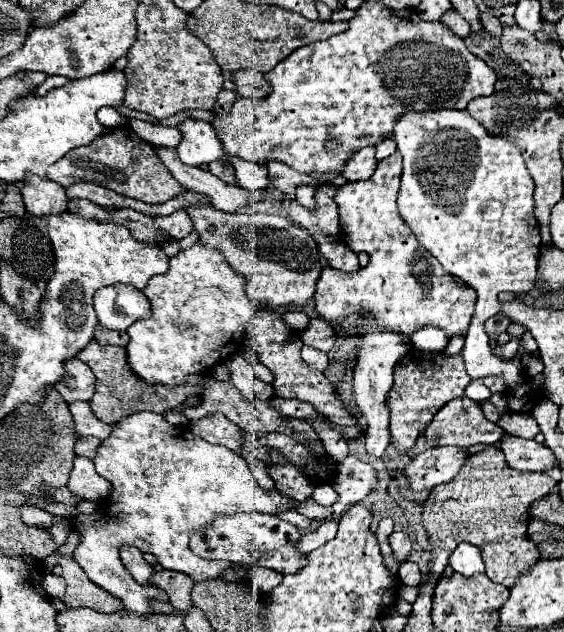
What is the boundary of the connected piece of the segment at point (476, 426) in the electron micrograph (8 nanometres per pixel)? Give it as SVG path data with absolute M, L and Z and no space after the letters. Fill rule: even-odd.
M458 396L452 398L448 404L444 404L444 408L440 408L440 412L426 428L424 436L432 446L476 446L476 444L496 444L506 436L506 432L498 424L488 422L484 418L478 402L470 400L468 396Z

